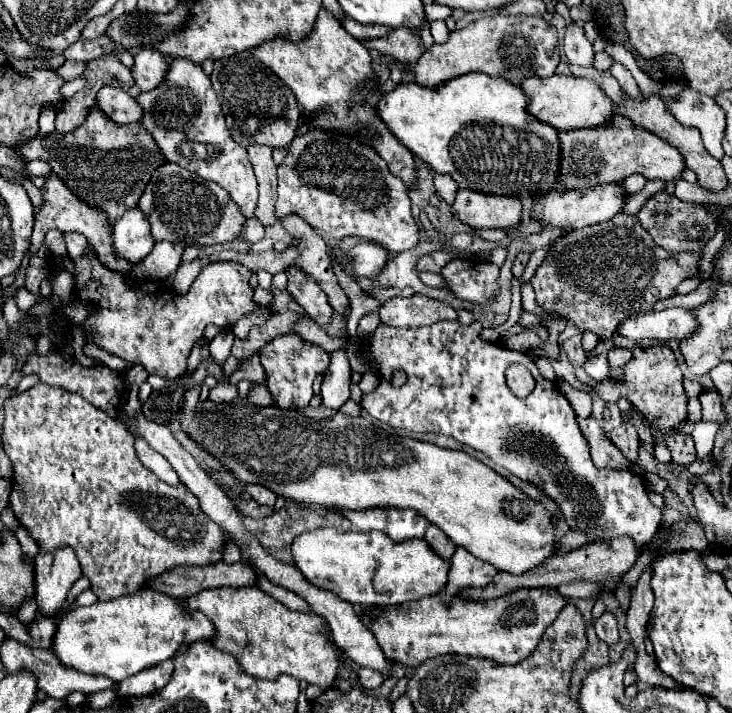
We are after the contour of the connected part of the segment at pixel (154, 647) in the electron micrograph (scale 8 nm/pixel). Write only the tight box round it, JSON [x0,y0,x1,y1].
[52,588,214,682]

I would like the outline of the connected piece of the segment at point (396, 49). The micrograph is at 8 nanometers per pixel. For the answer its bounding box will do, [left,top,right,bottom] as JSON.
[362,30,424,64]

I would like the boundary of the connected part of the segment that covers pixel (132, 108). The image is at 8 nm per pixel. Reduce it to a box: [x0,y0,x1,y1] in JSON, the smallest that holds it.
[96,86,143,125]

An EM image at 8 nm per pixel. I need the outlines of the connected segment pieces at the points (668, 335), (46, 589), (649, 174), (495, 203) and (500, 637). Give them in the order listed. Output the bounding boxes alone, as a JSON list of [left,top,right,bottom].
[[616,308,698,340],[34,548,82,618],[556,116,684,190],[452,190,522,228],[360,588,566,668]]

